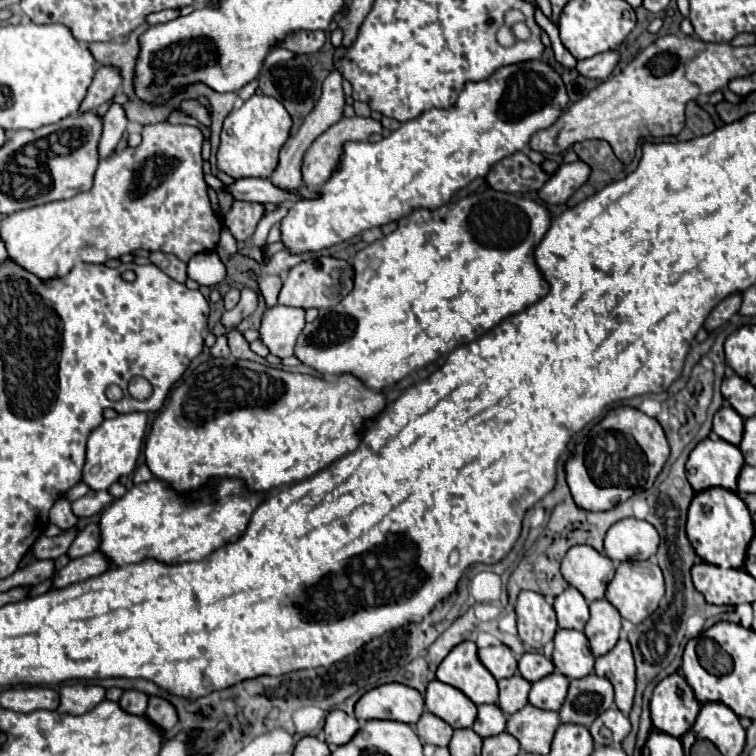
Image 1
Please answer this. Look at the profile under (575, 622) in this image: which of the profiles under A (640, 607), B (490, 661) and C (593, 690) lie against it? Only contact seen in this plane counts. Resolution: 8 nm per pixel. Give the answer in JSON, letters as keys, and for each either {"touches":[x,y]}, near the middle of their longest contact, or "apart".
{"A":"apart","B":"apart","C":"apart"}

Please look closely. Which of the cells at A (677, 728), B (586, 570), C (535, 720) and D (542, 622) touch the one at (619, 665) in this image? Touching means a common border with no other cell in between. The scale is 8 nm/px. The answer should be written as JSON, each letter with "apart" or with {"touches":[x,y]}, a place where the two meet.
{"A":"apart","B":"apart","C":"apart","D":"apart"}

